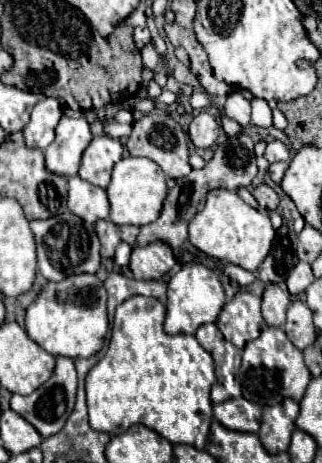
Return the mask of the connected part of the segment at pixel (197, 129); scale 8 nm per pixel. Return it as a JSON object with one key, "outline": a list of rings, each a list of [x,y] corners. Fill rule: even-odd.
{"outline":[[[200,112],[190,122],[190,140],[196,148],[210,148],[216,144],[220,136],[220,124],[208,112]]]}

